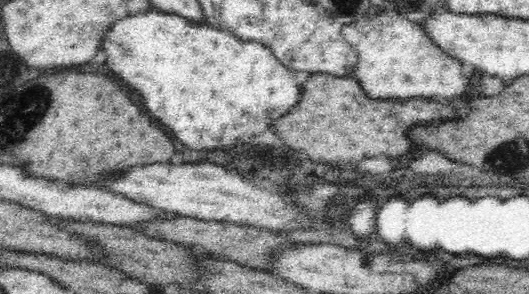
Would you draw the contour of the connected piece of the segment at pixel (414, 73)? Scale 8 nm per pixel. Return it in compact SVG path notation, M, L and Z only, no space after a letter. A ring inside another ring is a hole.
M373 16L373 18L359 18L351 24L343 26L345 40L357 50L357 66L355 76L361 88L371 98L427 98L427 96L459 96L465 92L467 78L461 74L461 64L447 56L443 50L439 50L421 30L419 24L413 24L405 17L397 18L391 22L391 16Z

